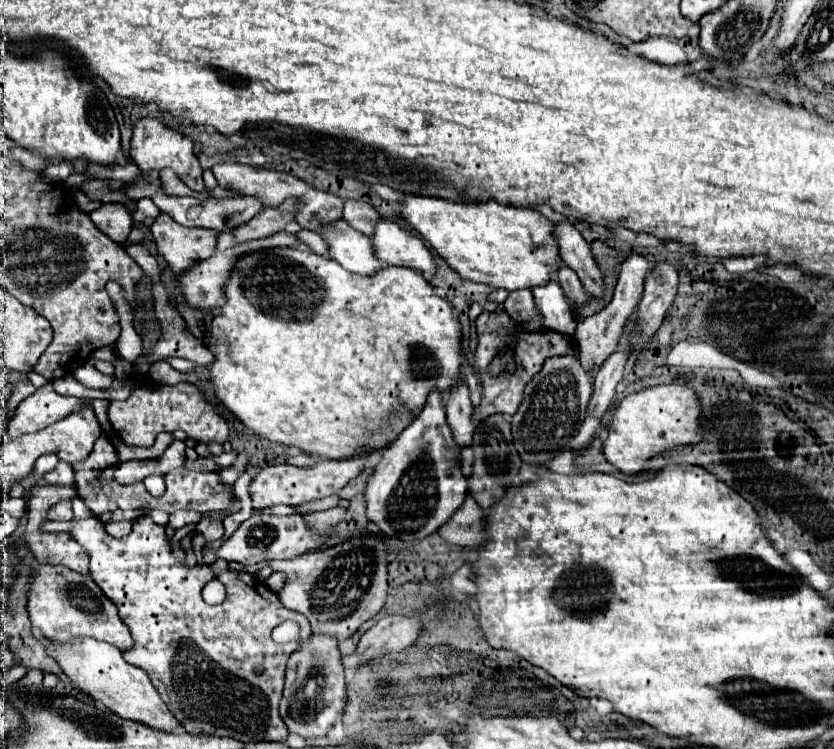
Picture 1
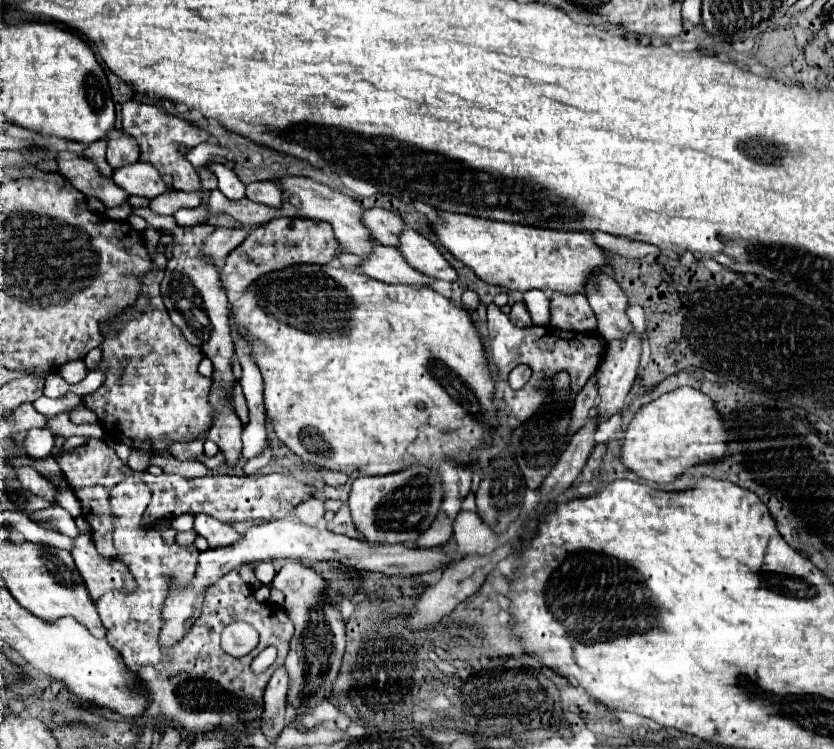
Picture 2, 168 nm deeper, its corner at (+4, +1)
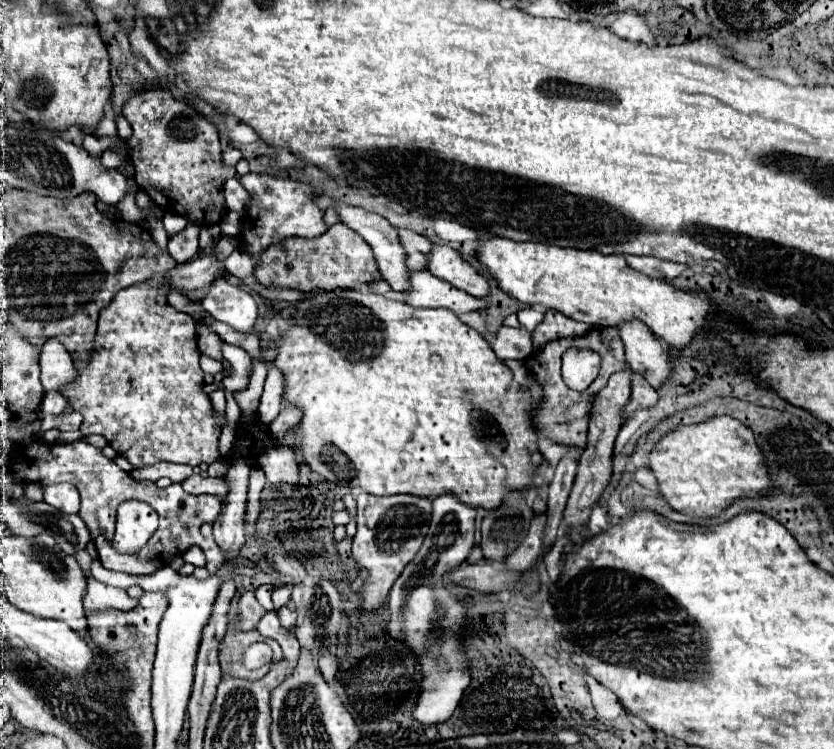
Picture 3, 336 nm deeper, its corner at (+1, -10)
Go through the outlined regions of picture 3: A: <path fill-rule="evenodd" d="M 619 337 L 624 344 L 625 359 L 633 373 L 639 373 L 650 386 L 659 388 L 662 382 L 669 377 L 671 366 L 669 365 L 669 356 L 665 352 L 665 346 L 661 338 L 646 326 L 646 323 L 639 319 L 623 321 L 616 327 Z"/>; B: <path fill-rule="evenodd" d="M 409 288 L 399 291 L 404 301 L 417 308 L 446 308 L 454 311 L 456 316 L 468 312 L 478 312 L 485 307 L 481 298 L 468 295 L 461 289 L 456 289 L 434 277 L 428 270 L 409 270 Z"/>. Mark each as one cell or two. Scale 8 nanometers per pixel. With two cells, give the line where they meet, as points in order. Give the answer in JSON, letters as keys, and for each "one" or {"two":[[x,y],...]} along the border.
{"A":"one","B":"one"}

